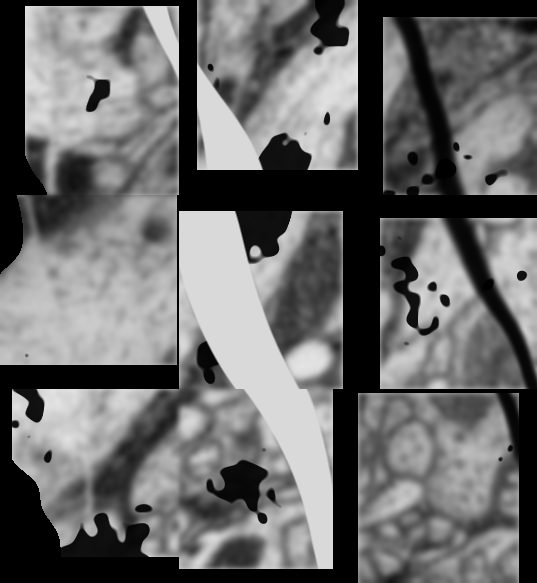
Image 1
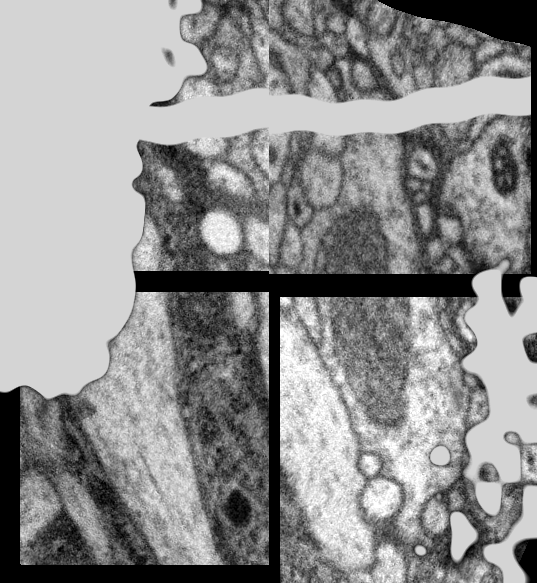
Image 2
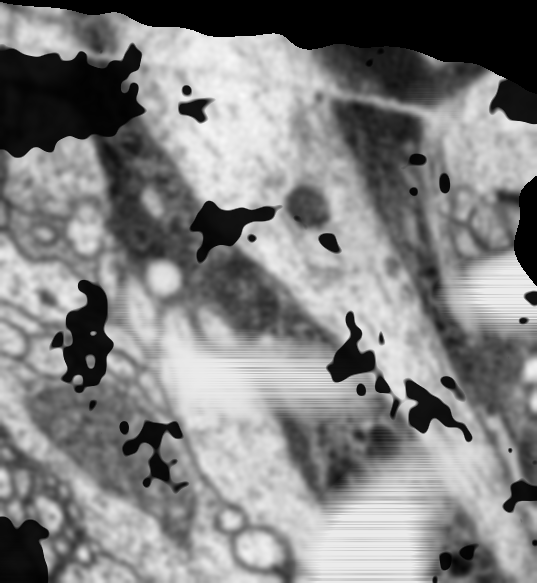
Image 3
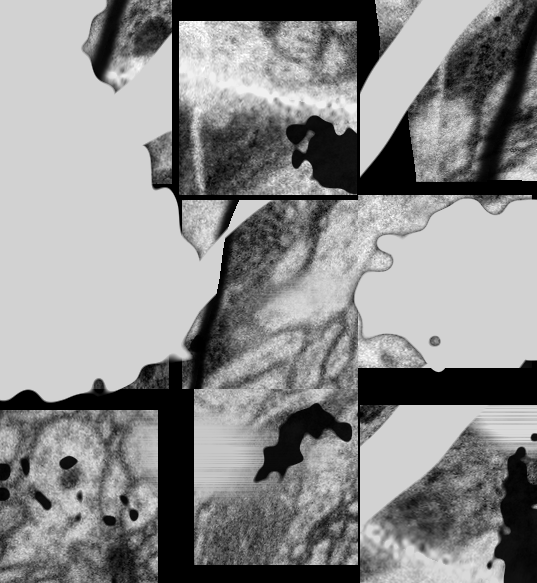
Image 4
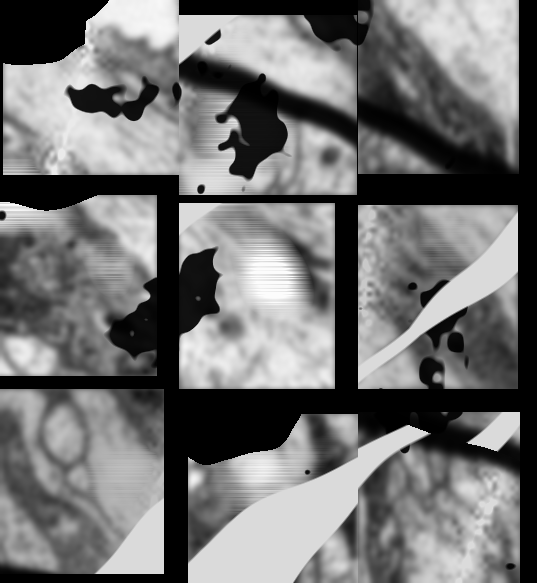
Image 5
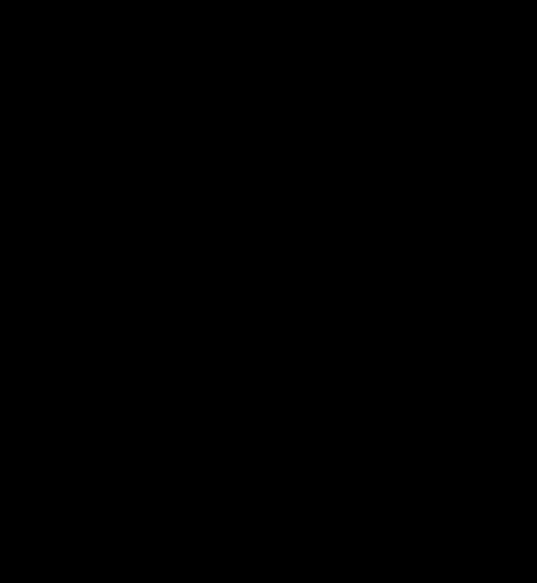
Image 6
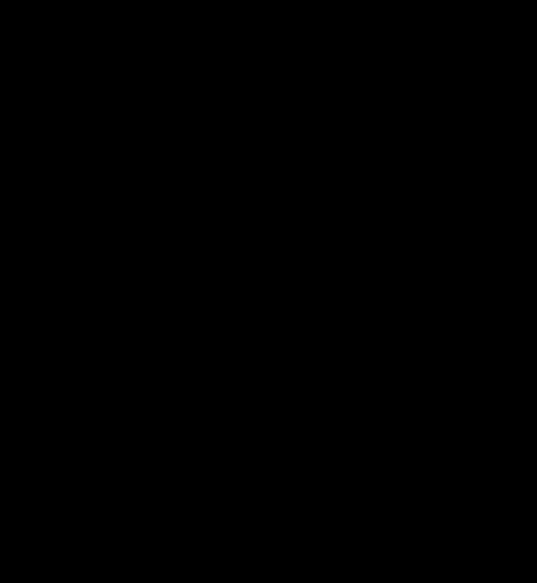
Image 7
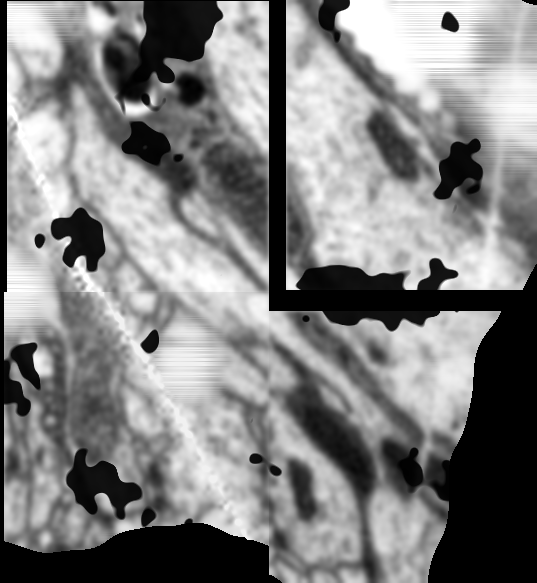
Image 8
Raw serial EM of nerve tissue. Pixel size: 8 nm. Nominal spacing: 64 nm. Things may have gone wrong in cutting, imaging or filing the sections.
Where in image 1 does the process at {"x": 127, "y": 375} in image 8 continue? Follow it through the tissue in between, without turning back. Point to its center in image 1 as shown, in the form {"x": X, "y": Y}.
{"x": 408, "y": 451}

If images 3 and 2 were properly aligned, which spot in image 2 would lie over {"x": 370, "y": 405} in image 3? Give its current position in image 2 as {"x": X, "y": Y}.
{"x": 213, "y": 475}

